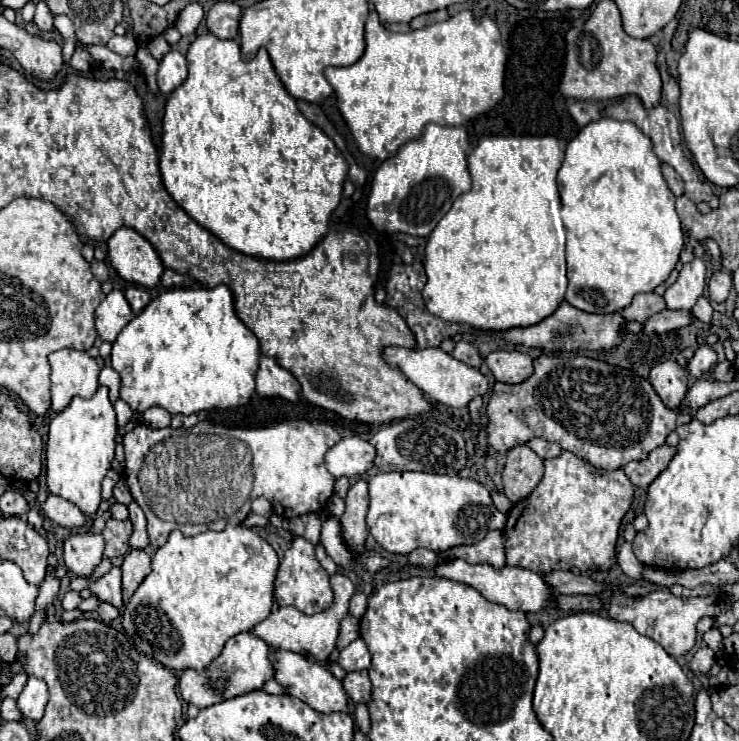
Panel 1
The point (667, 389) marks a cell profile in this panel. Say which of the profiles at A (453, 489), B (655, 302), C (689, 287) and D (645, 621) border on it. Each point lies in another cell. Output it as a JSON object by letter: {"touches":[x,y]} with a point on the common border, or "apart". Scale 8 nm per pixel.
{"A":"apart","B":"apart","C":"apart","D":"apart"}

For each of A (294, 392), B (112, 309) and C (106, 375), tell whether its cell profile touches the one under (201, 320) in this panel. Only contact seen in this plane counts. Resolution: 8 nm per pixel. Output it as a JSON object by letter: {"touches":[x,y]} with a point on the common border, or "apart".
{"A":{"touches":[256,373]},"B":{"touches":[122,328]},"C":{"touches":[118,374]}}

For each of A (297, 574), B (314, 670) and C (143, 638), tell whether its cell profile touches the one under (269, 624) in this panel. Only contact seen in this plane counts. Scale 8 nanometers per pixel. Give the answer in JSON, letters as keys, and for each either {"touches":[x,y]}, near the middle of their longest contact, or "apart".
{"A":{"touches":[301,610]},"B":{"touches":[299,653]},"C":{"touches":[263,618]}}

